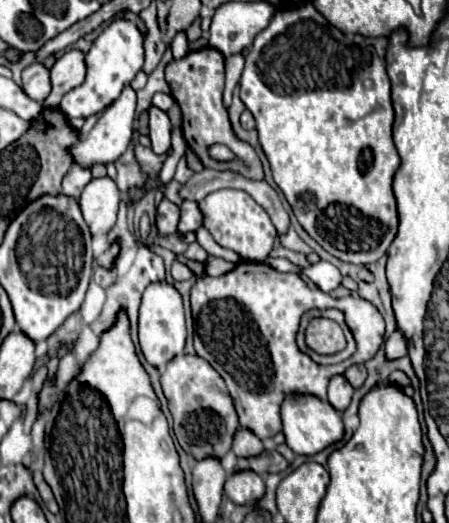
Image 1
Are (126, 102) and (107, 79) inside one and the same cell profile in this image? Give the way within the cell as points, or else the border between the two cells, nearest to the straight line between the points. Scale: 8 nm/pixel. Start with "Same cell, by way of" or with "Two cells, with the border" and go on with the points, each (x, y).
Two cells, with the border (86, 119), (94, 114), (99, 114), (104, 108), (110, 106), (120, 96), (122, 90), (130, 85)

